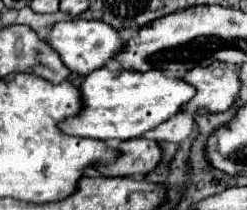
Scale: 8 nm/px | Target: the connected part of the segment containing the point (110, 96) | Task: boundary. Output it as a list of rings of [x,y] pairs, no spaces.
[[[99,68],[87,74],[79,86],[81,110],[59,124],[69,136],[95,140],[131,140],[175,116],[195,96],[195,88],[179,78],[165,78],[159,70],[127,72]]]

